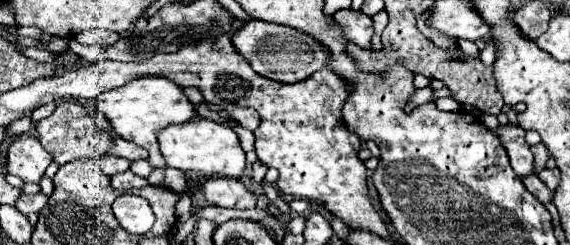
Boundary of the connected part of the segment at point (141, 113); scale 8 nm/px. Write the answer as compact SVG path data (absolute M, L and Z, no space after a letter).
M143 77L143 79L133 79L131 83L125 83L109 93L101 93L97 97L97 111L103 119L107 119L113 127L113 131L125 139L133 141L145 149L149 149L151 154L150 165L152 168L163 168L166 166L165 160L159 151L156 133L159 129L175 123L185 123L193 117L195 105L183 95L183 89L175 85L173 81L167 81L163 77Z

